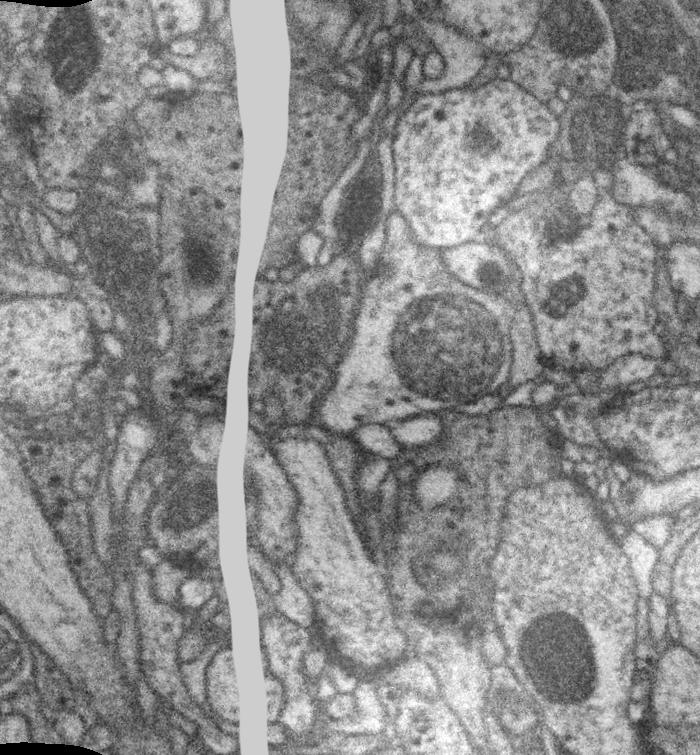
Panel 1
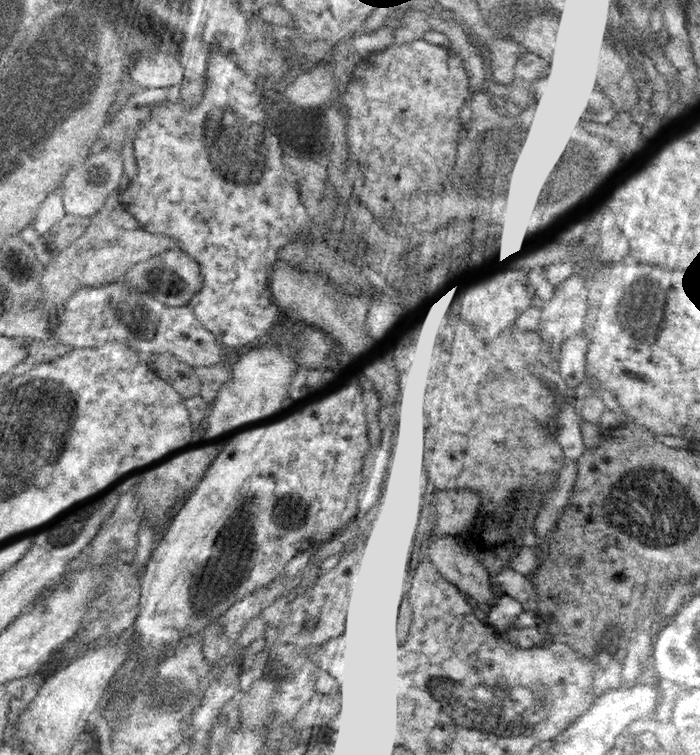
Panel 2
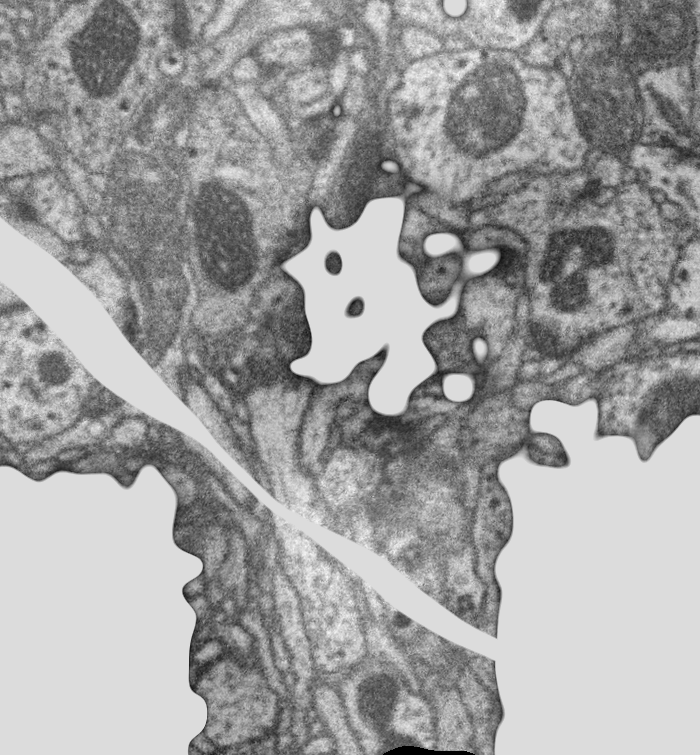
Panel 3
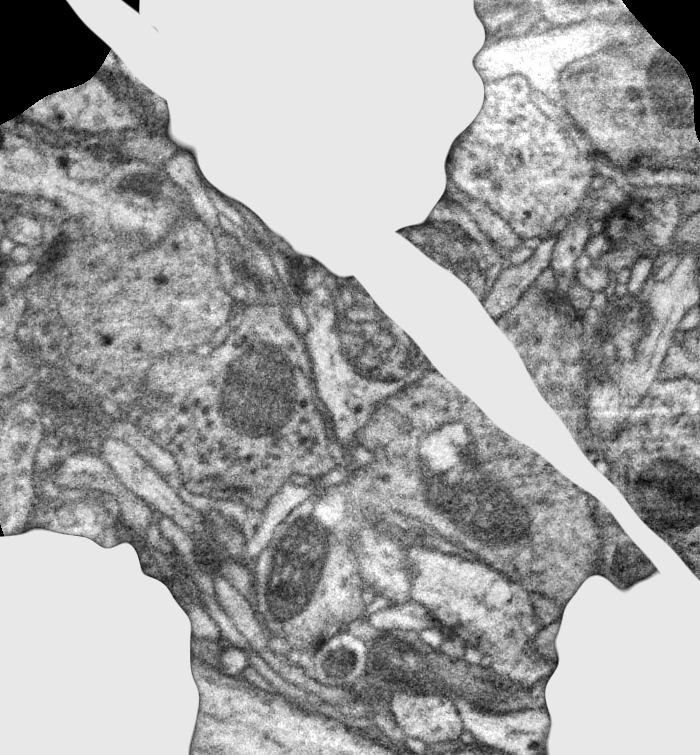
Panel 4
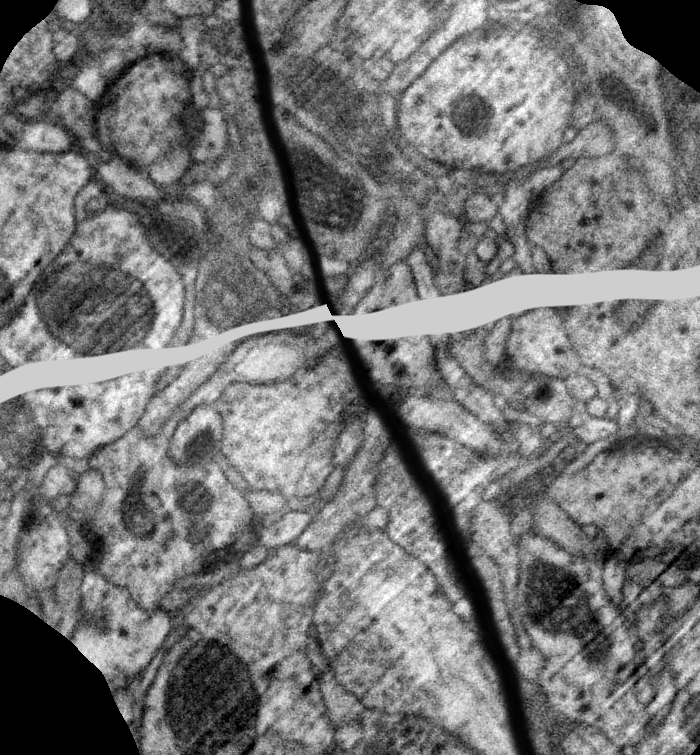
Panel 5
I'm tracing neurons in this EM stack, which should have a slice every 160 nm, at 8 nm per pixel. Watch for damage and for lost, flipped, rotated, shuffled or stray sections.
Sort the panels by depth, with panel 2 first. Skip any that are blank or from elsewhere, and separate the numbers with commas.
2, 5, 3, 1, 4

